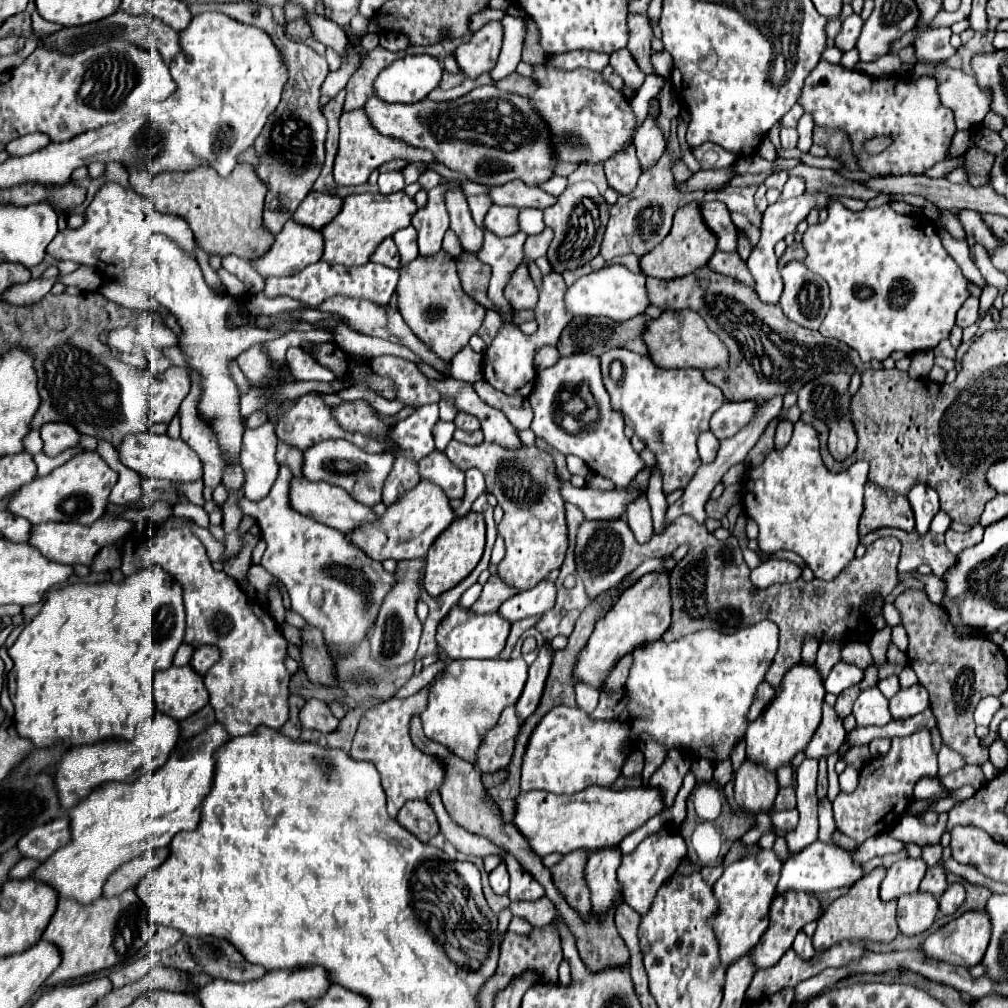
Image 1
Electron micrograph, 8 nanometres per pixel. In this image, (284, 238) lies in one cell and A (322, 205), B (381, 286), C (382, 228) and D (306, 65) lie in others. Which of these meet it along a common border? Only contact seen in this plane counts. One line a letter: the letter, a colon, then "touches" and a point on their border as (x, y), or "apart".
A: touches (305, 224)
B: touches (294, 273)
C: touches (322, 243)
D: touches (283, 226)

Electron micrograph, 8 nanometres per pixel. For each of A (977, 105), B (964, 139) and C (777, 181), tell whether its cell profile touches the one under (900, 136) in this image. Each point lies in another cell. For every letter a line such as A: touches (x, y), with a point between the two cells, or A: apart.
A: touches (942, 102)
B: touches (951, 143)
C: apart

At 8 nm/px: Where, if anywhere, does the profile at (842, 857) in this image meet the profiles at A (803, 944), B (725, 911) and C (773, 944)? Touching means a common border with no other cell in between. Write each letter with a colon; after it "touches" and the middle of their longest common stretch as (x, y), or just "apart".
A: apart
B: touches (779, 877)
C: touches (797, 890)

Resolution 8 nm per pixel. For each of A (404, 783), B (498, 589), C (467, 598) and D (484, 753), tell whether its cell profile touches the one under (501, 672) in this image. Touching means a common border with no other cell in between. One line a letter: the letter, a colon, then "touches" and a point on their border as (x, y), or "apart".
A: touches (429, 690)
B: apart
C: apart
D: touches (488, 730)

